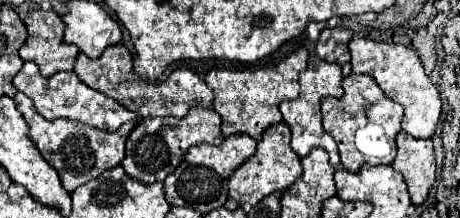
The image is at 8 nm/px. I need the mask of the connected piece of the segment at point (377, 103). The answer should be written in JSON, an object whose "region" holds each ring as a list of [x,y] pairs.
{"region":[[[349,74],[347,78],[343,78],[343,90],[345,90],[345,96],[339,98],[339,100],[337,100],[337,98],[323,98],[323,102],[321,102],[323,128],[325,128],[325,132],[329,132],[329,134],[335,138],[335,142],[337,142],[337,146],[339,146],[341,166],[343,166],[347,172],[359,172],[359,168],[361,168],[363,164],[367,164],[367,156],[361,154],[361,150],[355,146],[355,132],[359,130],[359,126],[365,128],[367,124],[379,124],[379,126],[383,128],[383,132],[385,132],[385,138],[391,142],[391,148],[393,148],[395,136],[397,136],[399,130],[401,130],[403,108],[401,108],[397,102],[389,100],[389,98],[383,94],[383,90],[379,90],[379,86],[375,86],[375,82],[371,82],[371,78],[367,78],[365,74]]]}

